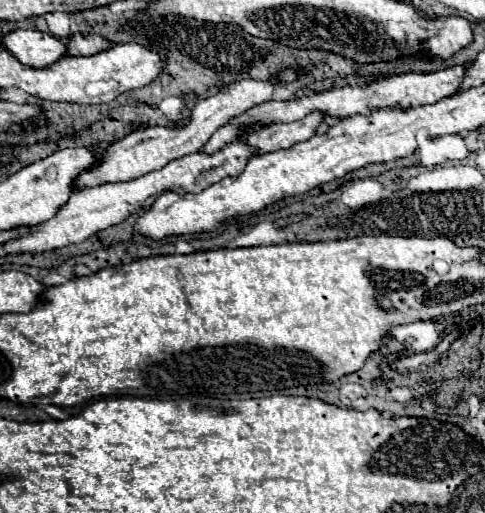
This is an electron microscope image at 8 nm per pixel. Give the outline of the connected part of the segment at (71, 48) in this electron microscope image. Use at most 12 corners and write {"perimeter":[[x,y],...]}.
{"perimeter":[[75,34],[67,54],[93,56],[113,42],[99,34]]}

